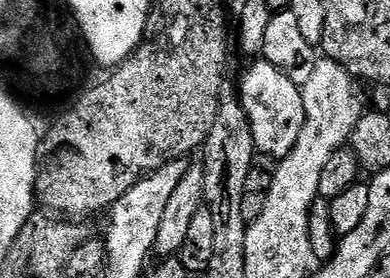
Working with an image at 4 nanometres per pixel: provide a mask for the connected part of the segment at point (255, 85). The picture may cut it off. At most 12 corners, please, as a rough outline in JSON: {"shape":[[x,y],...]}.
{"shape":[[257,61],[239,101],[254,147],[280,160],[303,129],[302,87]]}

